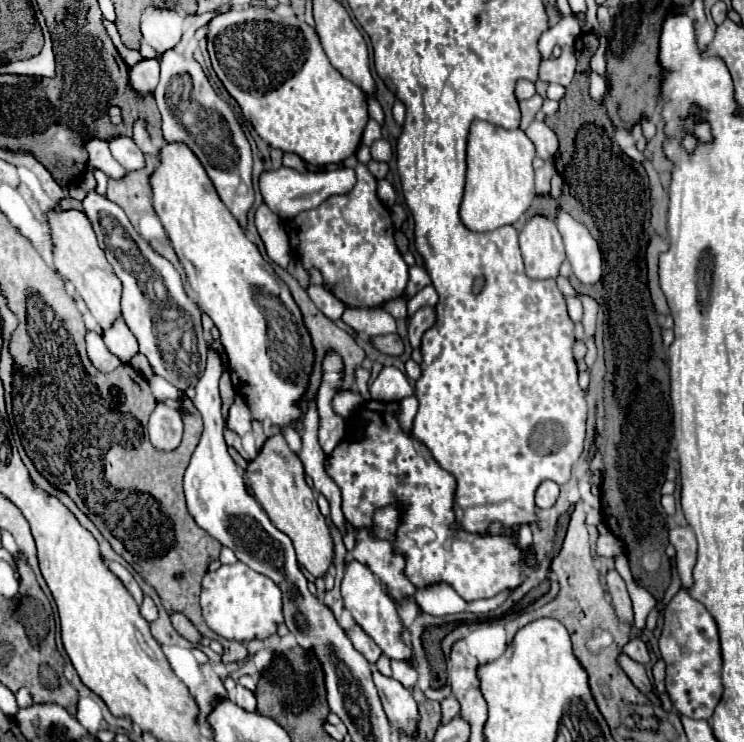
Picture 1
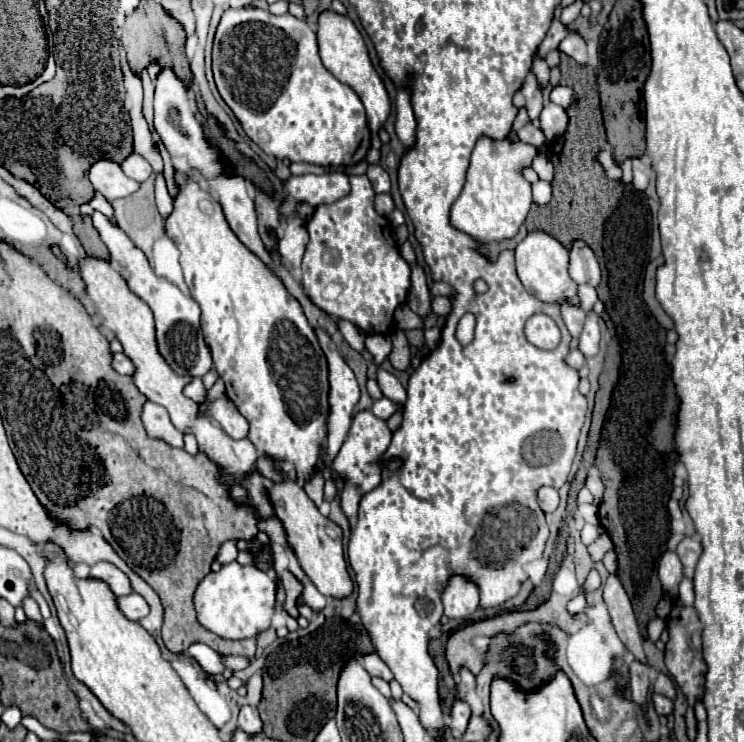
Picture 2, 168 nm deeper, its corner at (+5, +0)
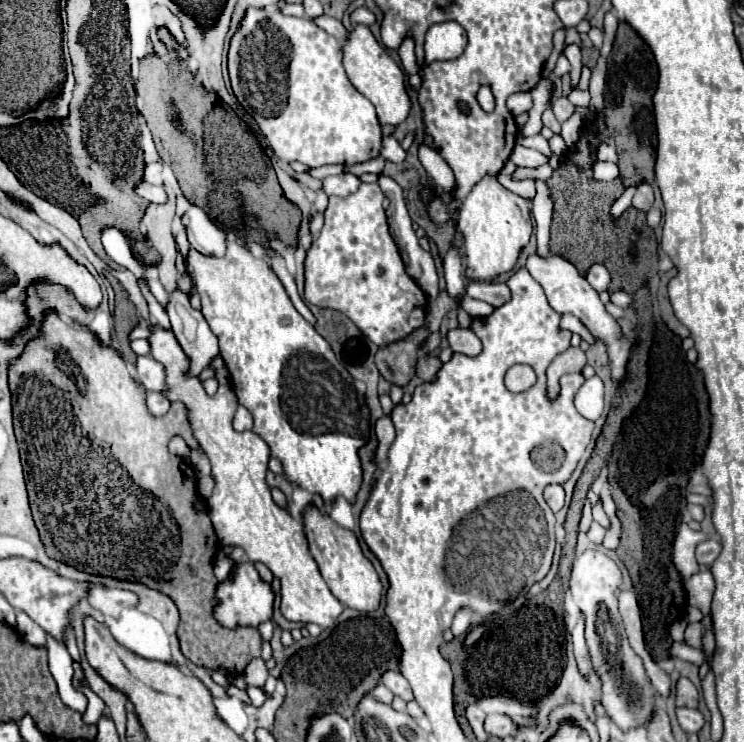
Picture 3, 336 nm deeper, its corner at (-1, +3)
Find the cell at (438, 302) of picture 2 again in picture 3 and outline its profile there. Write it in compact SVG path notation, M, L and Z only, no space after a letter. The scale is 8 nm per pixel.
M463 297L461 299L461 309L465 309L471 317L477 317L477 315L489 315L493 311L493 307L485 301L477 301L477 299L471 299L471 297Z

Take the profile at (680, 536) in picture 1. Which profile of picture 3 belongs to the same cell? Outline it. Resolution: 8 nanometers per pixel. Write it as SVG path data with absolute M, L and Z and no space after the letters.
M707 539L707 541L697 545L697 553L695 555L697 555L699 565L711 565L717 559L719 553L721 553L721 543L715 541L715 539Z

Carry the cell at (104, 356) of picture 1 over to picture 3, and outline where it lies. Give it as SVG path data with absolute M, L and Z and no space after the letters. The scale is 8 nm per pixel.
M143 355L137 357L137 379L147 391L163 391L165 389L165 371L161 363L153 361L153 357Z

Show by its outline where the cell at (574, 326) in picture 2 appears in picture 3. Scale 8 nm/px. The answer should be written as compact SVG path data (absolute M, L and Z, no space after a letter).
M563 315L563 319L561 319L561 329L569 329L571 333L577 333L583 341L589 341L589 343L595 343L595 339L593 339L593 335L589 333L589 329L575 317L575 315Z

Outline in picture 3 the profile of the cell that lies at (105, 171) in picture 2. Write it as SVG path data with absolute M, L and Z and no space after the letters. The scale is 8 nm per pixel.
M139 181L135 185L135 193L141 195L143 199L151 201L151 203L165 203L167 201L163 187L157 187L157 185L151 185L151 183L145 183L145 181Z

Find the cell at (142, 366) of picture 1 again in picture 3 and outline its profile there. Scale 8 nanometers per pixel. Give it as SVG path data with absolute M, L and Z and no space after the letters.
M147 321L147 327L151 333L151 337L147 339L151 357L165 367L167 389L161 393L171 403L179 401L185 405L193 437L199 441L201 449L211 461L215 489L213 495L207 499L207 509L219 541L223 545L243 547L251 563L265 563L271 573L281 579L281 613L289 621L317 623L323 629L333 625L333 621L343 611L343 605L329 591L317 569L317 563L309 553L303 523L291 519L285 509L275 505L269 485L265 483L269 445L253 431L239 433L231 427L239 403L229 385L219 385L215 397L209 397L203 389L203 381L195 375L189 375L189 359L185 357L181 345L177 345L173 333L151 321Z

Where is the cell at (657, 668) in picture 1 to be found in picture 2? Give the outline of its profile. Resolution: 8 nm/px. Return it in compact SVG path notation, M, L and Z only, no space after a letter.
M659 674L659 676L657 676L653 688L655 688L655 692L661 694L661 696L667 696L667 698L671 698L671 700L677 698L677 688L675 688L673 680L671 680L669 676L665 676L665 674Z

